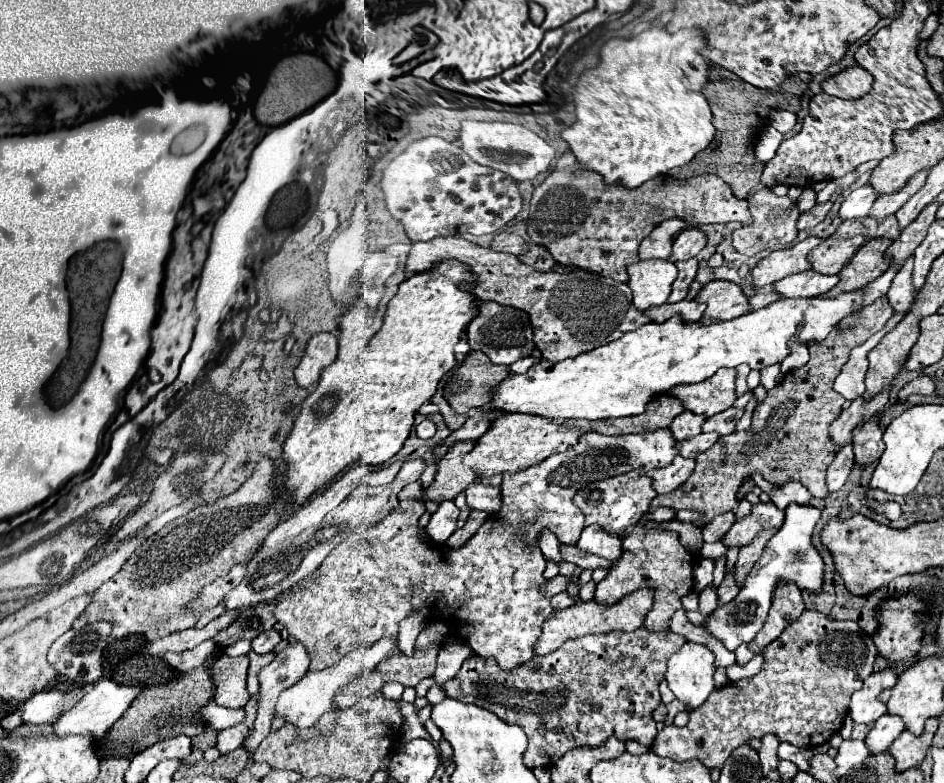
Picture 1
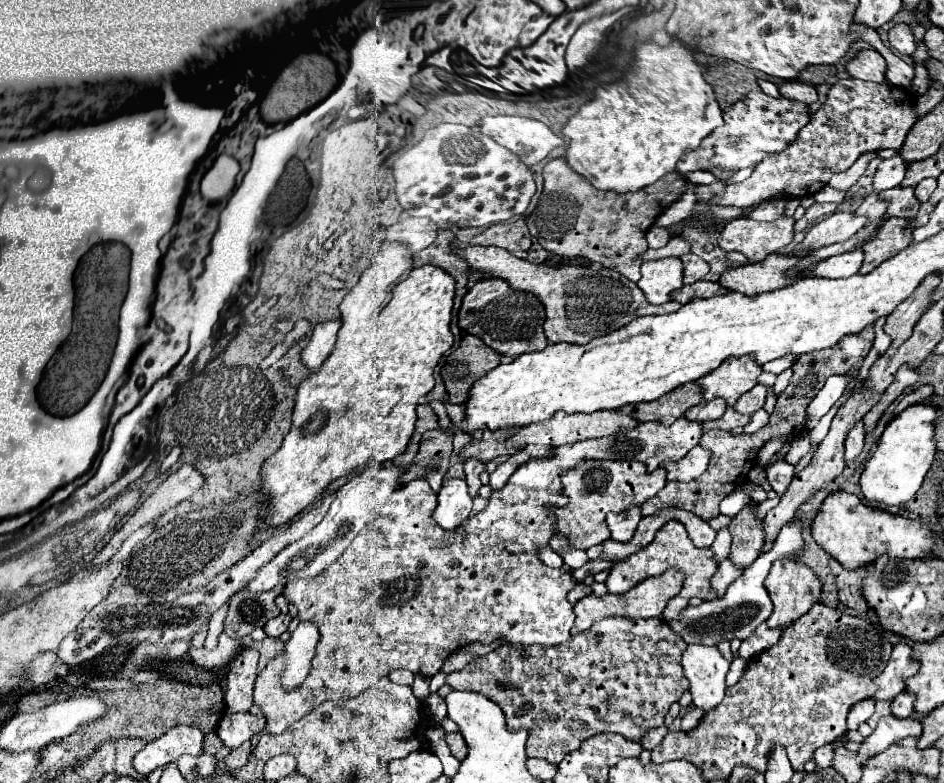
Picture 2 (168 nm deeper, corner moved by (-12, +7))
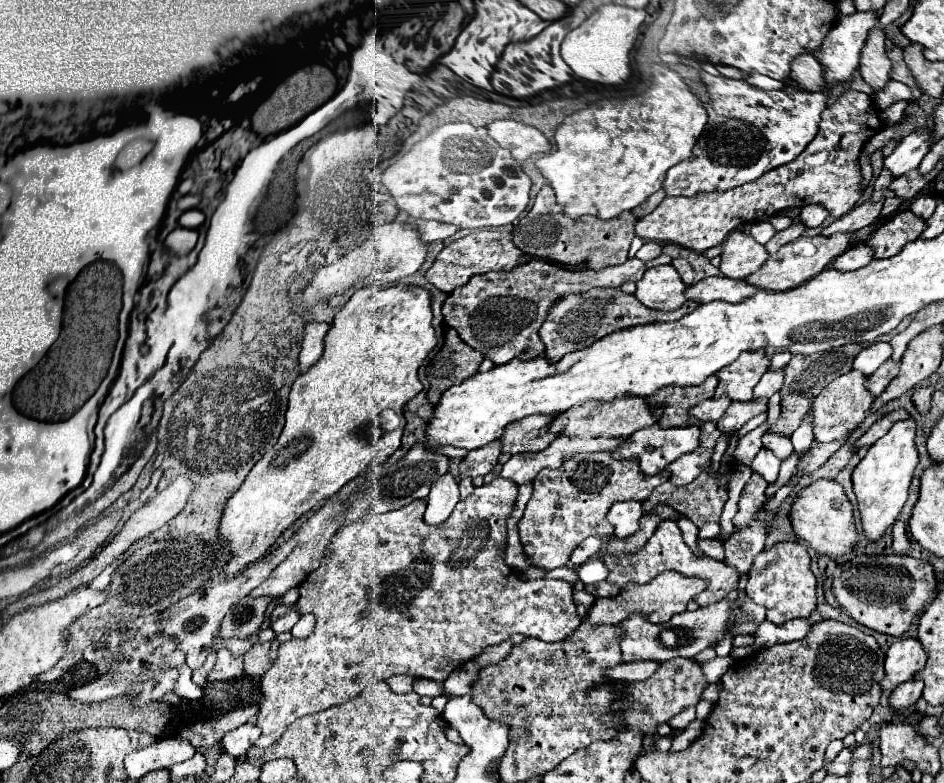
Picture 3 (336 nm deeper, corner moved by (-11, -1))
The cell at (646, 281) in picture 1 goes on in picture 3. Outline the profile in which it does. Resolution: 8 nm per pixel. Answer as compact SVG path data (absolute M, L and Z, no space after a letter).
M654 266L646 270L636 286L636 298L652 310L676 310L686 302L686 286L674 266Z

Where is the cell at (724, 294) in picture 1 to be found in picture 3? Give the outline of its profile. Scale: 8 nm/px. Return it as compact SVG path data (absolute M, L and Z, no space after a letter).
M836 234L836 236L814 236L814 238L808 238L808 236L800 236L800 240L792 242L792 244L786 244L780 252L772 254L760 270L756 270L754 274L746 276L744 282L760 288L760 290L768 290L768 292L782 292L782 290L792 290L796 286L800 286L802 282L810 280L812 276L820 274L822 270L826 270L832 260L836 256L840 256L842 252L846 252L850 248L850 236L842 236L842 234Z

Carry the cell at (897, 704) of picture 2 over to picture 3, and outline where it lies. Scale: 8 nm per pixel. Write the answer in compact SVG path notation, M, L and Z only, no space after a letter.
M908 680L904 684L900 684L900 688L896 688L896 692L890 694L890 708L900 712L900 710L906 710L910 706L916 704L916 700L920 698L922 694L922 684L920 680Z

